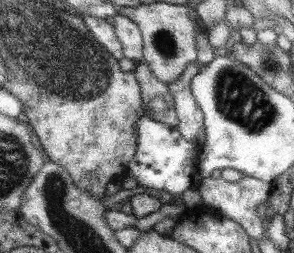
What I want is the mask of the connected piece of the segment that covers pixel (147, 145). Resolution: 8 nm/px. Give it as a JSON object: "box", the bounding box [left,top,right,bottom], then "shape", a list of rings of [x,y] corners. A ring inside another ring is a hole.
{"box":[127,113,198,199],"shape":[[[146,113],[146,117],[140,117],[137,123],[137,153],[129,164],[127,174],[137,179],[138,185],[148,189],[168,191],[174,197],[180,199],[186,189],[194,185],[198,167],[196,167],[196,145],[182,138],[180,131],[160,123]]]}

